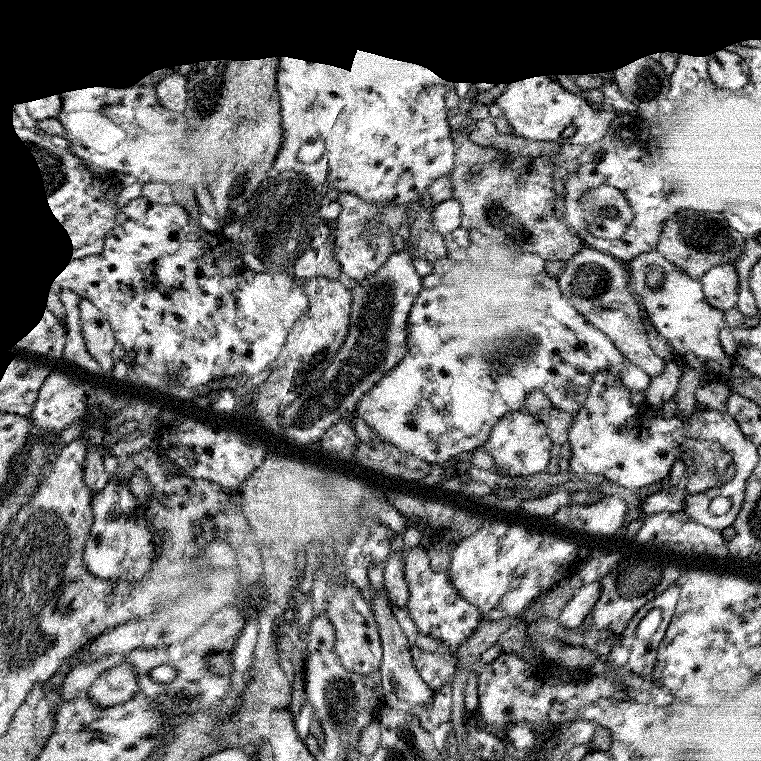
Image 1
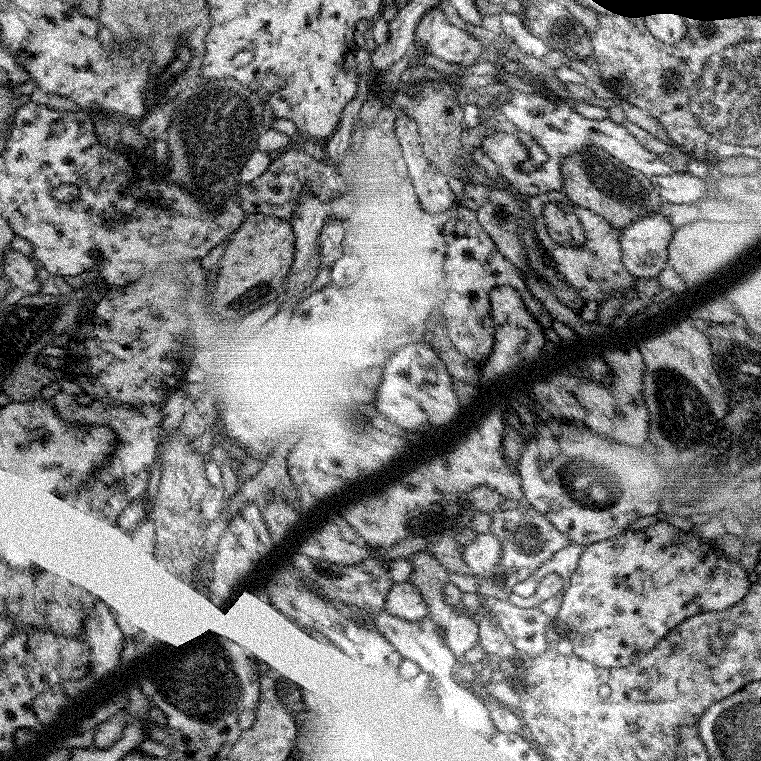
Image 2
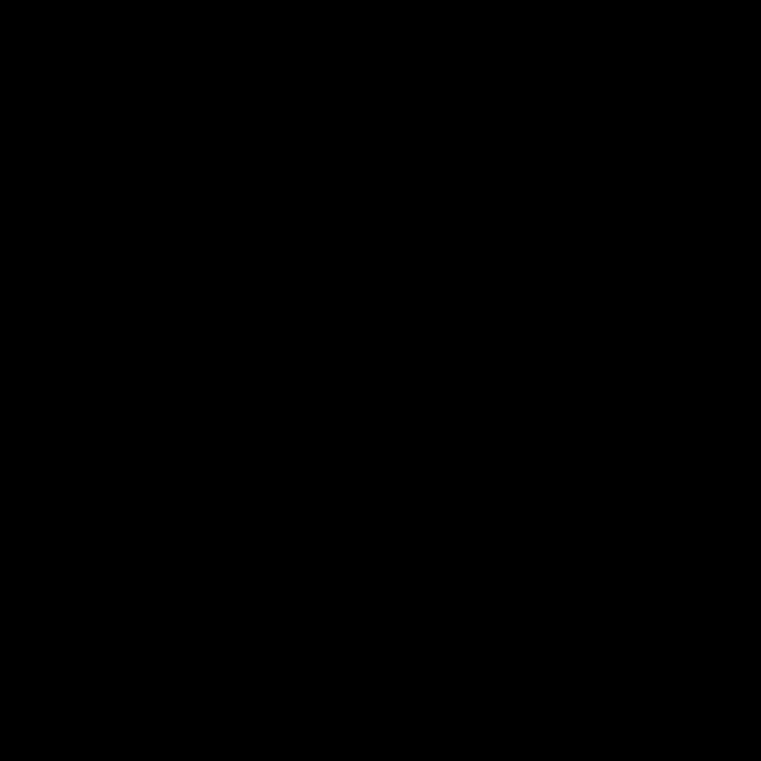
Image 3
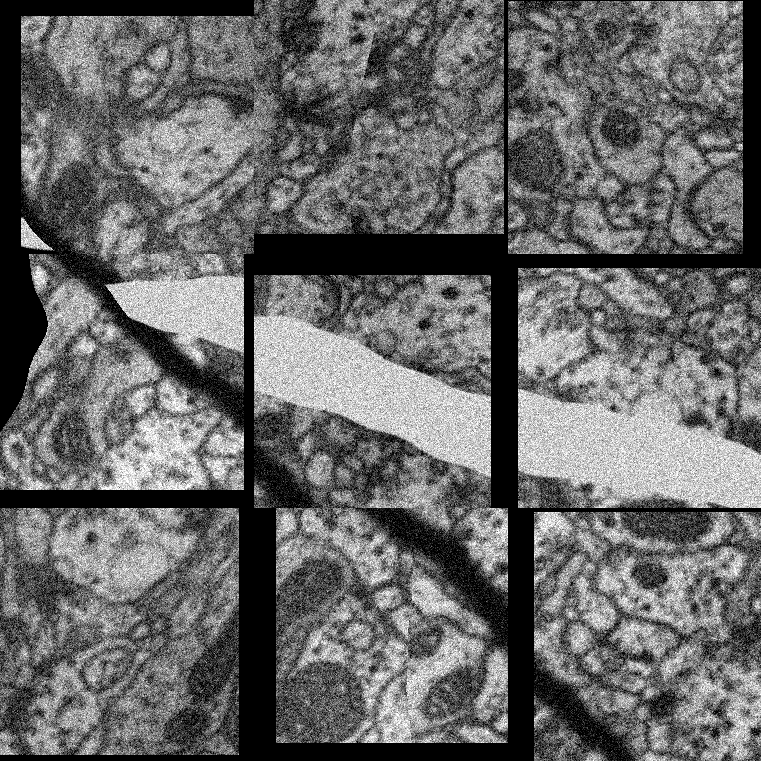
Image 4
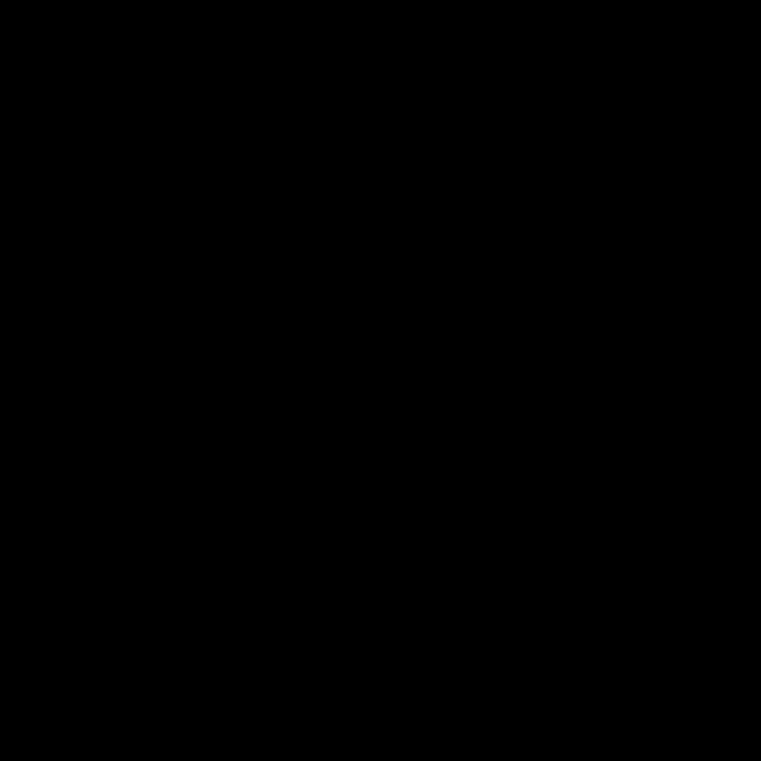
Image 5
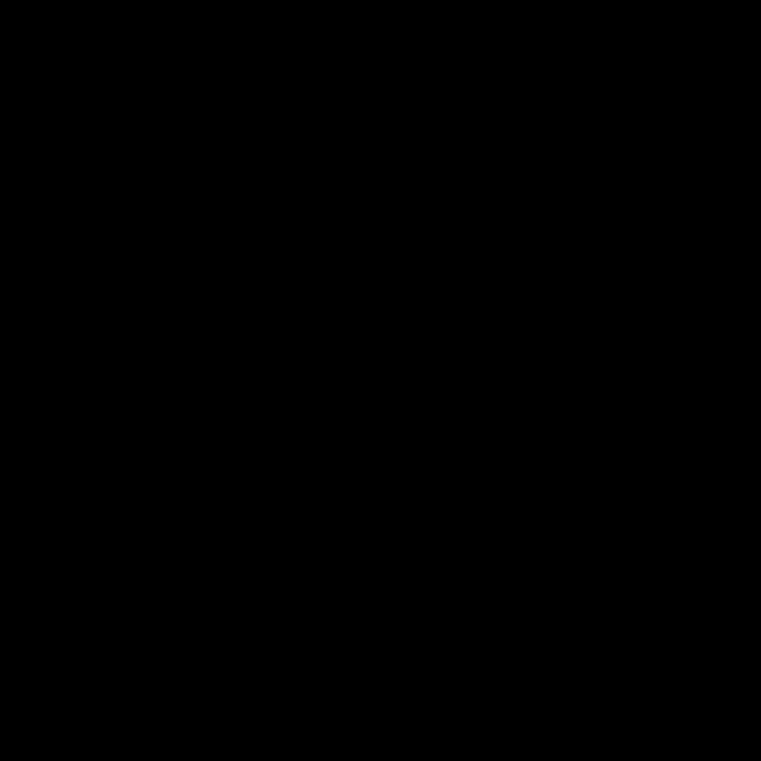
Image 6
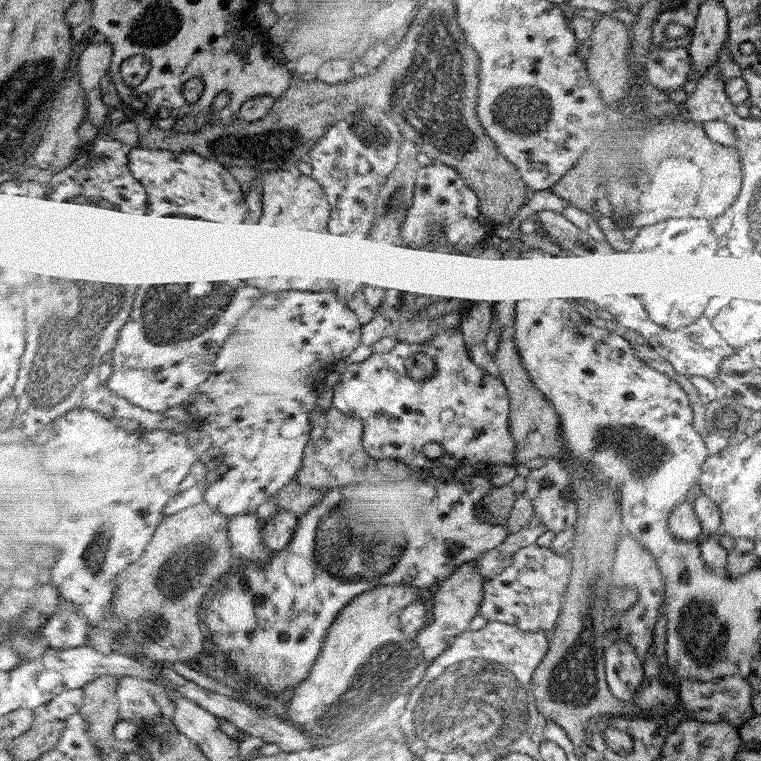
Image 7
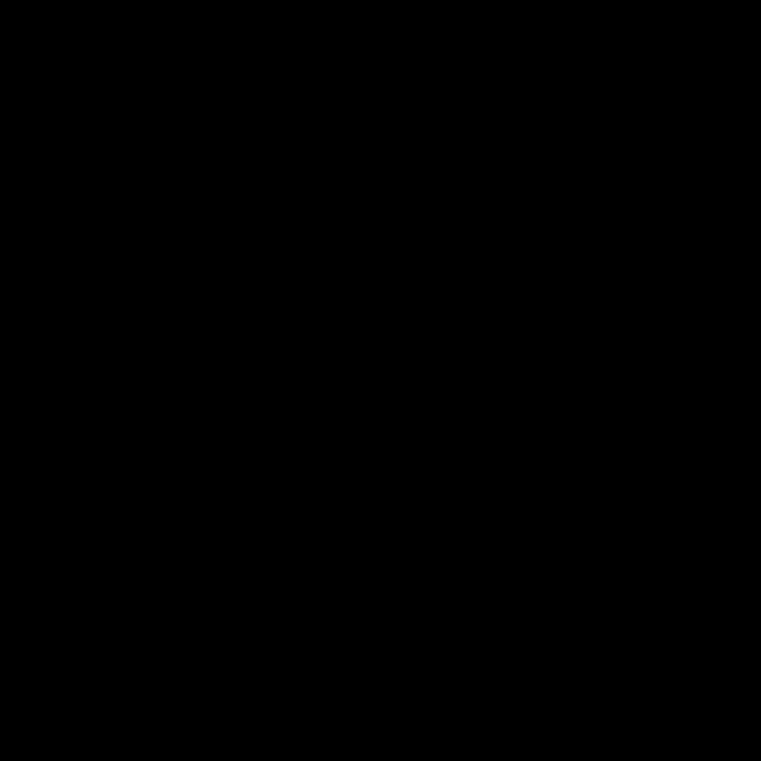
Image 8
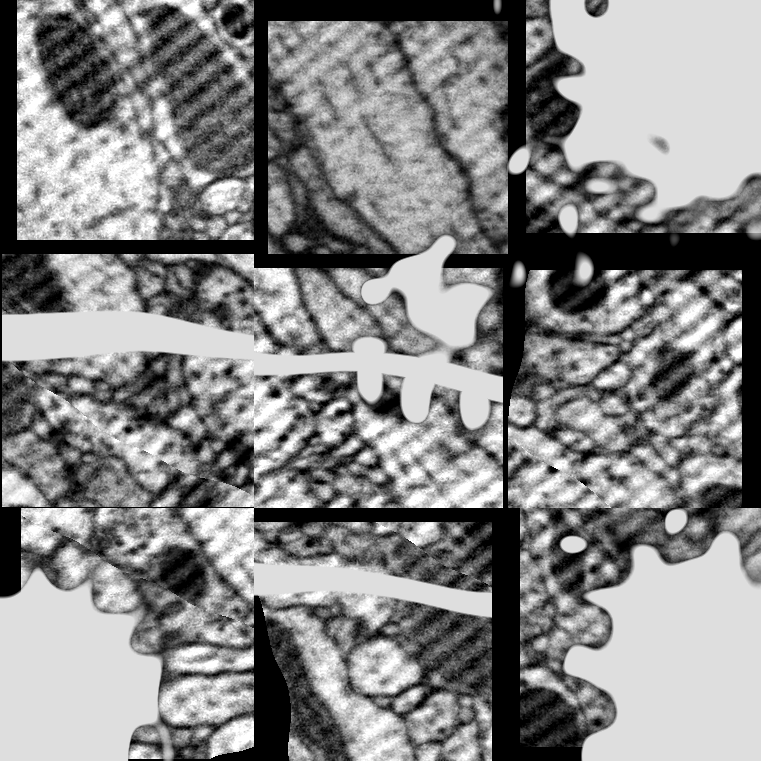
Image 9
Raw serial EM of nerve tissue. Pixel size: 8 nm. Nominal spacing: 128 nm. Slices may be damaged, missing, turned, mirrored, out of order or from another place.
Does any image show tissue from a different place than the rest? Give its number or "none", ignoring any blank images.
9

